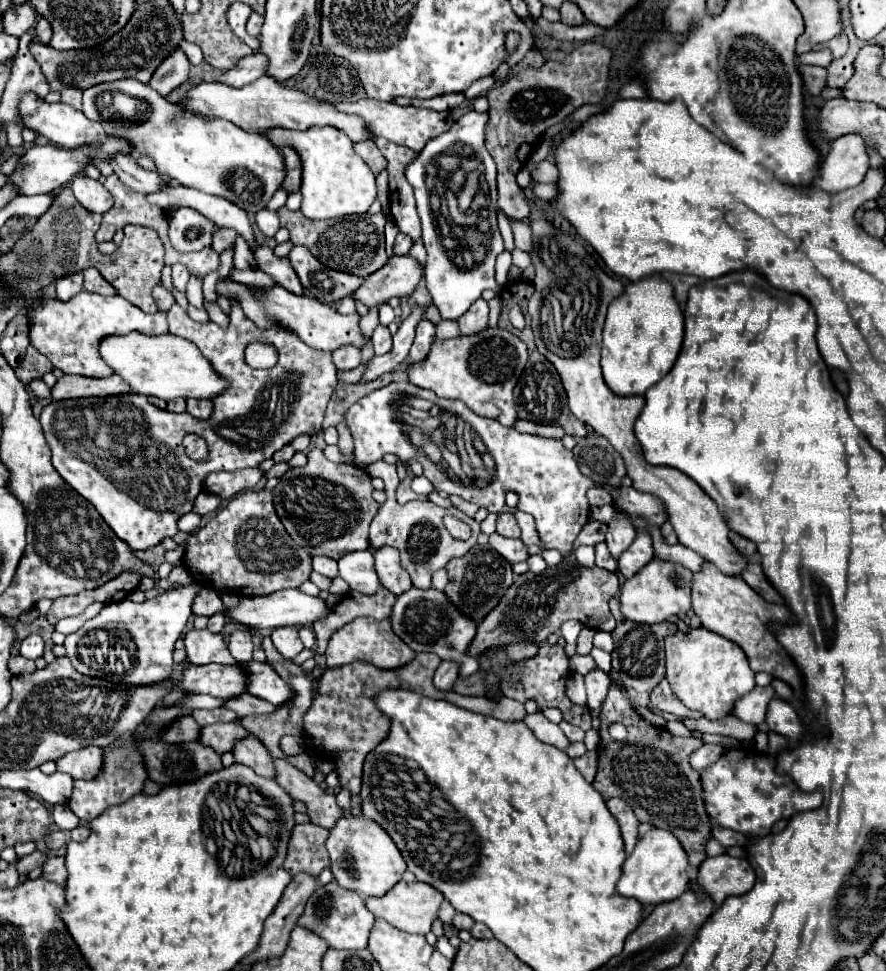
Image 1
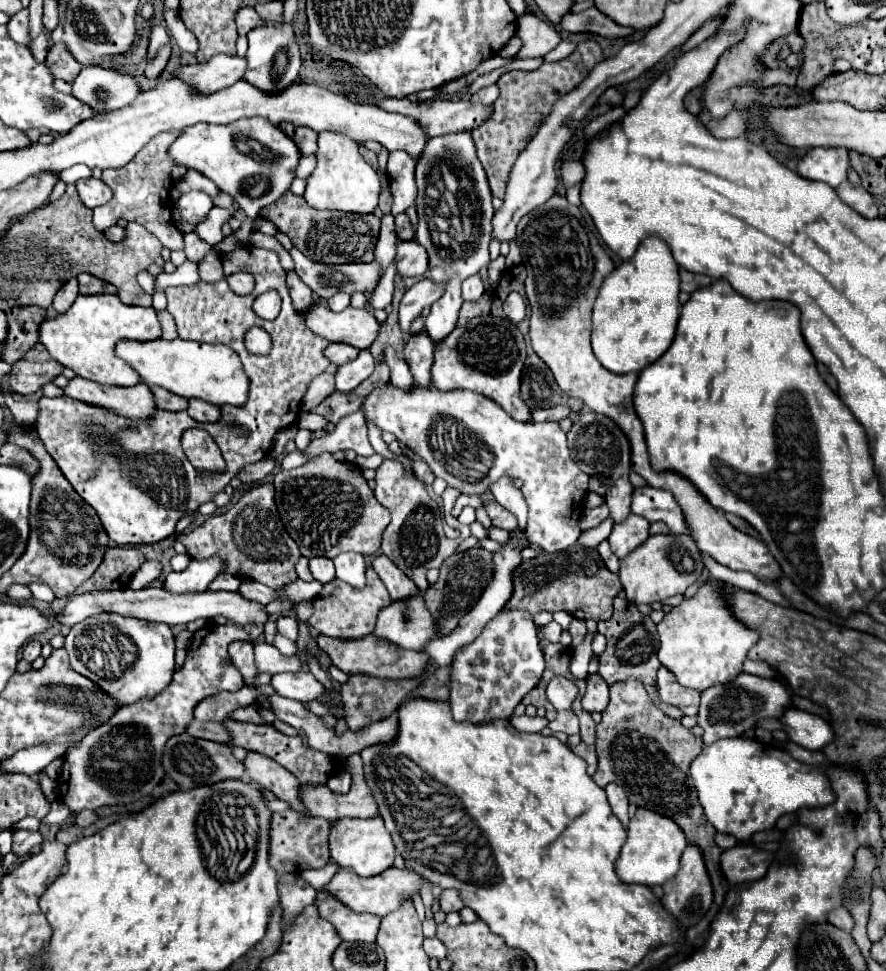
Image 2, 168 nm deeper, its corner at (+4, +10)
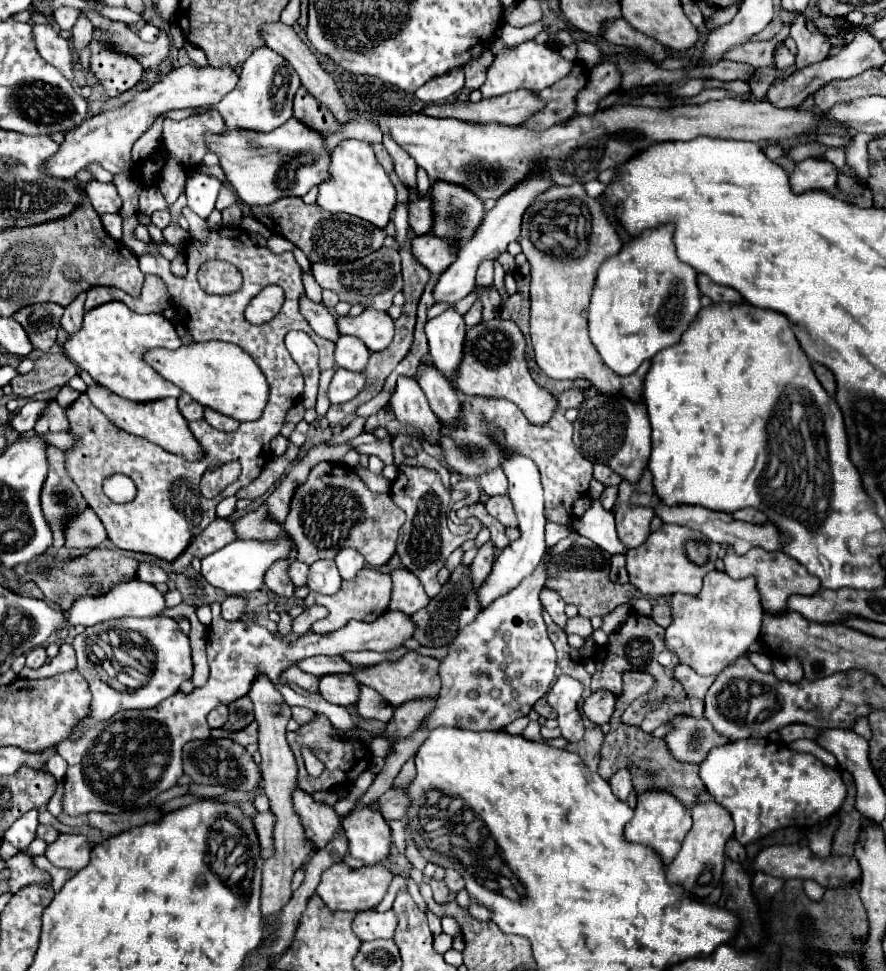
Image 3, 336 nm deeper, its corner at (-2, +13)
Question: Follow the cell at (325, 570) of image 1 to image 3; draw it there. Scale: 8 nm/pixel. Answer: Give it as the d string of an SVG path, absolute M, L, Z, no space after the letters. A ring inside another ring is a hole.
M318 560L308 570L306 586L318 594L334 594L340 588L340 574L332 560Z

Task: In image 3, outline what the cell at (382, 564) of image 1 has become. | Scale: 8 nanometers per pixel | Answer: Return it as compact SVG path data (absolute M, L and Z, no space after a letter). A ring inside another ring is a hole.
M394 570L392 572L392 600L388 604L388 610L404 612L406 616L412 616L414 612L428 606L430 598L426 596L420 580L408 572L408 570Z

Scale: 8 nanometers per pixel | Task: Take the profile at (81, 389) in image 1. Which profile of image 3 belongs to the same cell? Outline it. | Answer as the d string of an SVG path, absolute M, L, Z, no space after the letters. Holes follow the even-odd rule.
M90 386L86 394L90 396L90 402L98 410L102 410L118 428L122 428L130 434L136 434L140 438L146 438L146 440L162 446L166 452L182 456L186 460L200 460L204 456L204 448L192 436L188 422L184 420L184 416L178 410L176 400L160 400L158 404L128 404L130 400L122 400L120 396L106 392L106 388L102 388L102 386Z

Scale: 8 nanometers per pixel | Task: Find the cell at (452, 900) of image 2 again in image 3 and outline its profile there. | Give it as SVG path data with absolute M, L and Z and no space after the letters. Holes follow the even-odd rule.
M452 868L446 870L444 882L446 882L446 886L450 888L450 892L460 892L460 890L464 888L464 878L462 878L456 870L452 870Z

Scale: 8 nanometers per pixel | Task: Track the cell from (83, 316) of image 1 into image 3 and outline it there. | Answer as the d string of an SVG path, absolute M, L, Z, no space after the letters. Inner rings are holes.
M122 302L102 304L84 316L80 332L70 336L64 344L64 354L74 360L84 372L88 372L98 384L130 402L156 402L164 398L178 398L182 390L164 380L156 370L146 364L144 354L150 348L176 350L182 346L174 326L162 314L136 314Z

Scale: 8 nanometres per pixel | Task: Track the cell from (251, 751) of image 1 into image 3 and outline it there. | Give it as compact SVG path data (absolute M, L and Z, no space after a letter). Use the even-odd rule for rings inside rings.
M300 788L294 792L292 800L294 800L294 810L302 818L306 836L314 842L316 850L324 848L334 838L334 834L338 834L340 818L330 806L314 802L312 796L308 792L302 792Z

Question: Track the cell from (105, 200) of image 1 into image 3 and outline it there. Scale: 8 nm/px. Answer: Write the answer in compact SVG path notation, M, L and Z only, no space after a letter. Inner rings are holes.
M92 180L90 184L86 184L86 194L90 198L90 204L94 206L94 210L102 216L106 212L120 212L122 208L122 200L116 192L116 186L114 184L104 184L104 182L98 182L98 180Z

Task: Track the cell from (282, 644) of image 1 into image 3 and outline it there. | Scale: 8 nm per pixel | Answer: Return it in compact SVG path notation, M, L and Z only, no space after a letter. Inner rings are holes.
M310 606L310 608L306 608L298 618L294 618L294 632L296 632L298 636L302 636L302 634L306 634L306 632L310 630L310 626L312 626L316 620L326 618L326 616L328 616L328 610L326 610L326 608L322 608L322 606Z

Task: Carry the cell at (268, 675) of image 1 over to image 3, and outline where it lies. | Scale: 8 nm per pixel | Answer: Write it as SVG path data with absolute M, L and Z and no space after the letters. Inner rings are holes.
M352 674L350 676L322 676L318 692L330 704L352 706L360 698L360 682Z

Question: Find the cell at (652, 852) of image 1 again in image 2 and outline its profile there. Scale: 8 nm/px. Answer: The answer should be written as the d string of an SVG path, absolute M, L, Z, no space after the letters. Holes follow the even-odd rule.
M638 809L628 825L628 839L616 859L616 875L624 883L640 883L646 887L664 885L666 881L676 877L680 869L680 857L686 849L686 839L680 827L672 823L668 817L656 815L648 809Z

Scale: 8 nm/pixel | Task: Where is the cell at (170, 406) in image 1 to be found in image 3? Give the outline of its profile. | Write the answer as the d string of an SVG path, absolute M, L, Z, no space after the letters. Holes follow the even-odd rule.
M182 394L180 398L178 398L178 408L180 408L180 412L182 412L182 416L190 422L190 420L200 420L200 418L204 418L202 414L204 414L204 408L196 402L196 400L192 400L188 394Z

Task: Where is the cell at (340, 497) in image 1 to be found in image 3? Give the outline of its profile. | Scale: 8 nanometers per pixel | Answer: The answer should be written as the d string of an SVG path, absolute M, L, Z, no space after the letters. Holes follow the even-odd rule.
M320 462L310 470L308 480L298 486L284 530L290 532L296 544L296 558L308 566L322 558L334 558L334 552L350 546L356 548L370 566L378 568L396 552L402 524L404 512L392 502L390 494L370 492L352 470L346 470L346 476L338 476L334 464Z

